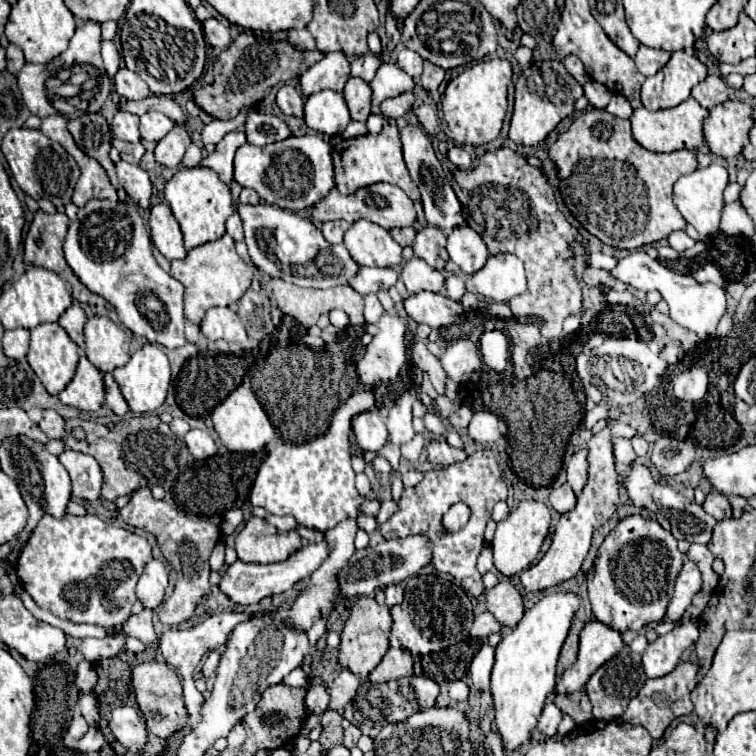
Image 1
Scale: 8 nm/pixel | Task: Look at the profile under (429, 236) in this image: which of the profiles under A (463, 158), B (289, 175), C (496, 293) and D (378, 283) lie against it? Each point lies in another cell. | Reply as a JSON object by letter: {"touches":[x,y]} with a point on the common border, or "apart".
{"A":"apart","B":"apart","C":"apart","D":"apart"}

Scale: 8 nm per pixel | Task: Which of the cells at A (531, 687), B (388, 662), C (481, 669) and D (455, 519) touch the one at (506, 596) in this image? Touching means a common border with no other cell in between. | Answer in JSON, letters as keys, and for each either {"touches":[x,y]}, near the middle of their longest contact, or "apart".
{"A":{"touches":[518,621]},"B":"apart","C":"apart","D":"apart"}

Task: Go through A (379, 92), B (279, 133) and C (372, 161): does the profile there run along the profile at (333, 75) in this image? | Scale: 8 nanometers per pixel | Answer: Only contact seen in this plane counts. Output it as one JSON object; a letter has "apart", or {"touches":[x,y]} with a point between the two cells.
{"A":"apart","B":"apart","C":"apart"}

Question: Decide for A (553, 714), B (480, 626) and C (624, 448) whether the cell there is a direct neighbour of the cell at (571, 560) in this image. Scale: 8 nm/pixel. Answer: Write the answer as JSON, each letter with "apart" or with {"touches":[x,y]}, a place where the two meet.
{"A":"apart","B":"apart","C":{"touches":[613,450]}}

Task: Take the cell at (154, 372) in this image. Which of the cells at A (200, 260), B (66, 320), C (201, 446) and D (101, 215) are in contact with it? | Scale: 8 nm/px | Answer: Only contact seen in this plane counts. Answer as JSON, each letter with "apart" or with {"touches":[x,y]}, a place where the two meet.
{"A":"apart","B":"apart","C":"apart","D":{"touches":[157,344]}}

